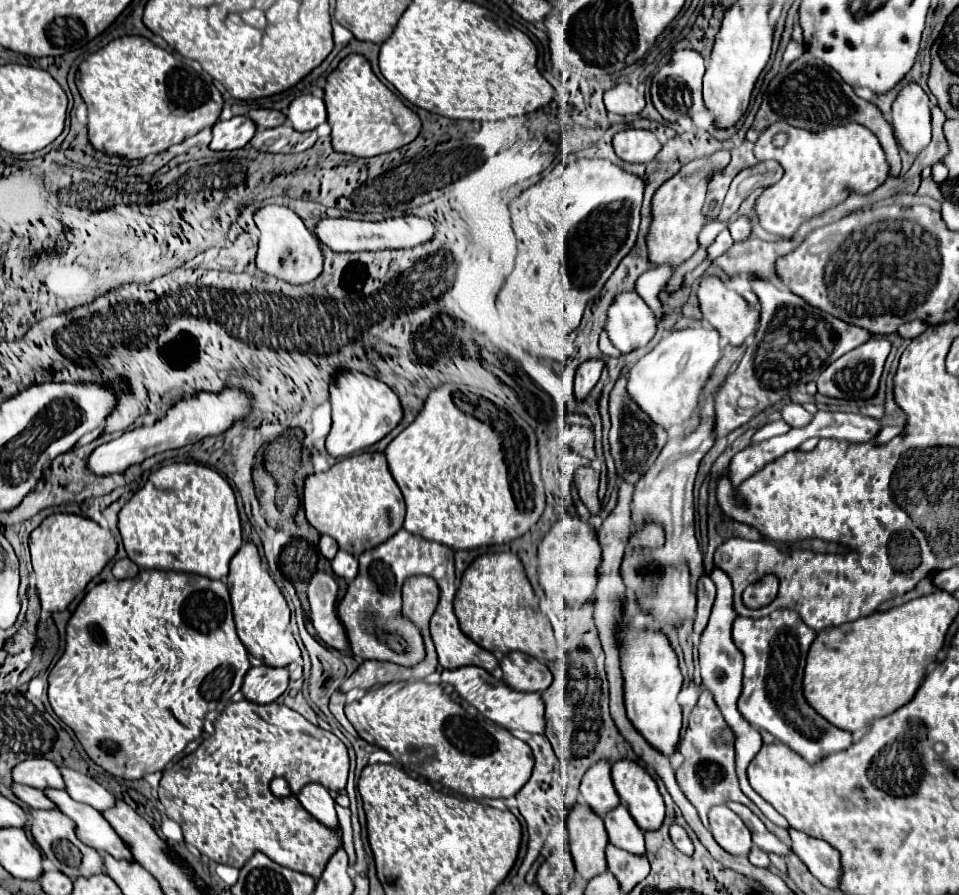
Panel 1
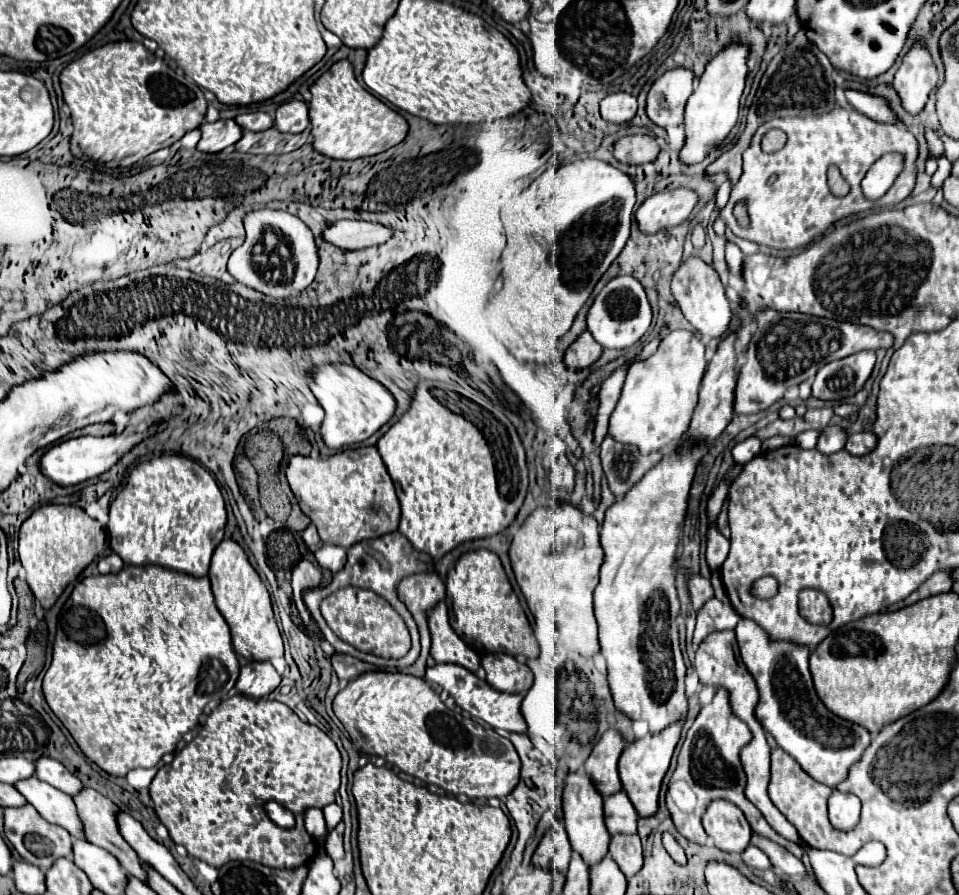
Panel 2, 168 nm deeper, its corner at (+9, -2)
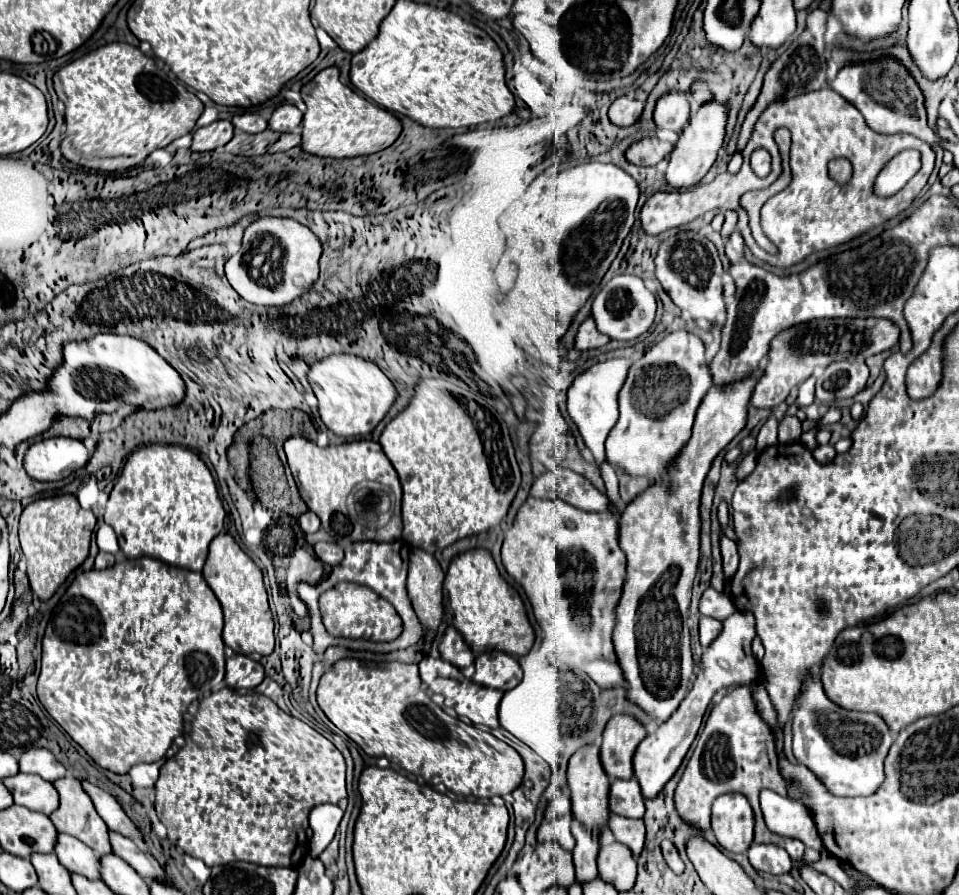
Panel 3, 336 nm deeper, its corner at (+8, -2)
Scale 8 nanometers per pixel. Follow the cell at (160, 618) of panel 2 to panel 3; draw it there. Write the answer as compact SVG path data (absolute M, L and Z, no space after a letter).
M139 557L139 559L121 559L109 569L89 569L77 573L65 595L55 607L55 615L49 621L43 635L43 653L41 653L41 673L37 679L37 699L47 709L47 713L69 733L69 737L79 743L85 753L103 769L125 775L137 763L153 763L165 757L173 739L181 735L183 729L183 711L191 701L203 697L207 691L223 683L225 677L225 653L223 653L223 611L221 603L205 583L203 575L197 571L187 571L181 567L171 567L169 563L159 563L159 559Z

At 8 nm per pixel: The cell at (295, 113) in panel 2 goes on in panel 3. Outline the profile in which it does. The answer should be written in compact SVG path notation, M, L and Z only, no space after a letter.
M281 105L273 111L269 119L269 129L291 133L301 125L301 119L303 119L303 113L295 105Z

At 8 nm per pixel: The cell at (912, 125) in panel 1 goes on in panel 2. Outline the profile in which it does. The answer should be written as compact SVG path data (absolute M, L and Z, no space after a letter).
M916 45L906 53L900 69L896 71L892 87L898 93L904 111L918 115L924 109L928 93L936 87L936 83L938 73L928 51L924 49L924 45Z

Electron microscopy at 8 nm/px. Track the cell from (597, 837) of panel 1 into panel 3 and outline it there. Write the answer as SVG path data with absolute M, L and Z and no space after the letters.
M587 745L575 751L575 755L569 759L567 769L567 783L571 789L571 803L573 803L573 815L577 821L581 821L585 827L601 829L605 819L609 817L609 777L603 771L601 759L599 759L599 747Z

